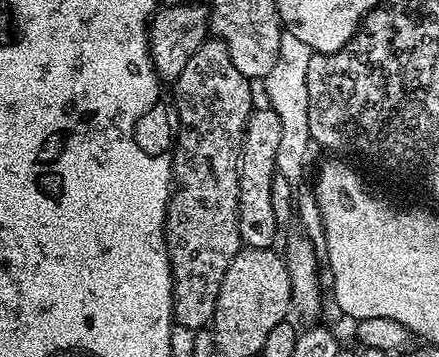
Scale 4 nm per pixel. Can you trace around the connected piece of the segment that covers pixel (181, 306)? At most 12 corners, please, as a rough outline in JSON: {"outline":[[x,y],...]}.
{"outline":[[210,37],[172,83],[173,321],[213,321],[241,251],[250,79]]}

